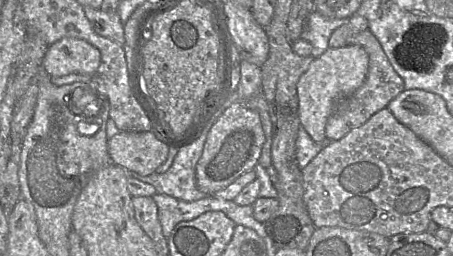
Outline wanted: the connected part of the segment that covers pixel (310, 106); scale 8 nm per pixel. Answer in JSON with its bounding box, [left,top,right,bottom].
[297,45,369,144]

